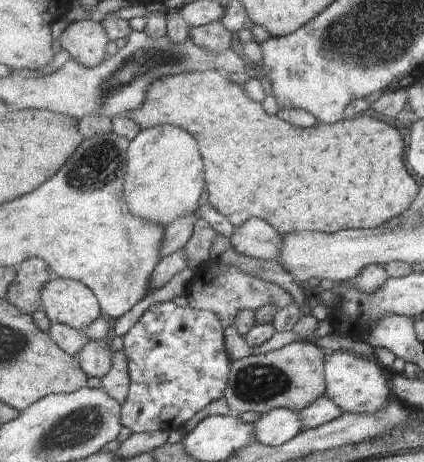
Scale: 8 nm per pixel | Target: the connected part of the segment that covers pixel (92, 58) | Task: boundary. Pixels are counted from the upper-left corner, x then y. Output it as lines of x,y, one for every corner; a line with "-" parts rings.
88,19
67,23
58,40
58,47
66,50
72,60
84,63
88,68
100,66
109,56
107,46
111,42
102,23

